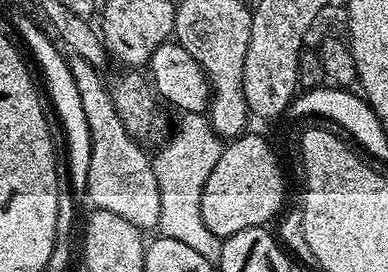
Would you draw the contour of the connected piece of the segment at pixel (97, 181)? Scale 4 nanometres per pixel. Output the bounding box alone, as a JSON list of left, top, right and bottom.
[69,56,159,230]

